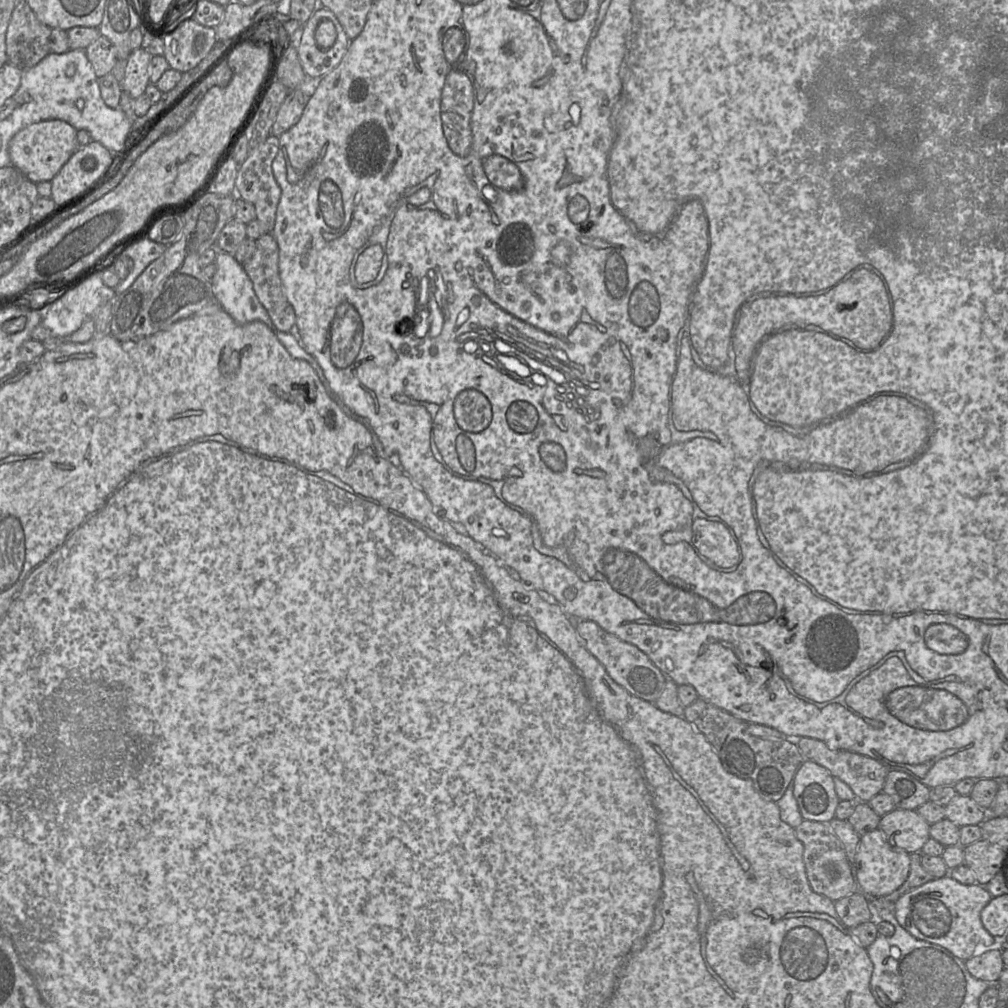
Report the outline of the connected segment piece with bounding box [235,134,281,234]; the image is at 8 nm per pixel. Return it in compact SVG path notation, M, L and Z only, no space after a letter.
M269 135L267 139L251 150L246 160L239 165L235 181L236 195L254 205L256 219L266 233L271 233L275 226L276 211L281 198L281 188L272 170L272 163L279 152L279 137Z

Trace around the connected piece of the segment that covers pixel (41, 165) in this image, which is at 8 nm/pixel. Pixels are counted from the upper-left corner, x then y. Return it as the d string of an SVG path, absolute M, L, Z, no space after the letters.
M59 119L44 120L20 130L9 142L10 163L33 183L51 181L75 152L77 130Z

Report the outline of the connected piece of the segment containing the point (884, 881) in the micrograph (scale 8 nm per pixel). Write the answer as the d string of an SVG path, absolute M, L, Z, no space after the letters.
M875 829L861 836L853 863L853 876L859 891L868 899L885 897L898 890L907 880L909 871L910 854L891 847L880 829Z

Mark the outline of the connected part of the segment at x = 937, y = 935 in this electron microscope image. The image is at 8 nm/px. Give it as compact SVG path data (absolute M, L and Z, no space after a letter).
M949 874L912 889L902 895L894 905L894 914L898 923L912 936L944 947L956 957L966 961L977 952L998 945L998 939L993 937L981 921L981 912L993 897L985 886L979 884L964 885L953 879Z

